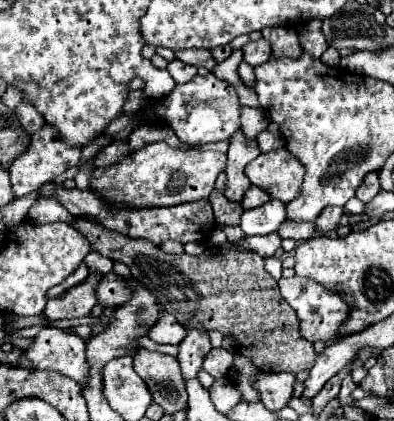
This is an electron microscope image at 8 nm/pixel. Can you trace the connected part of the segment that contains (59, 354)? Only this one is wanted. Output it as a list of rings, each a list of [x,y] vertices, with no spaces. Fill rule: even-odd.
[[[46,327],[36,335],[36,341],[26,351],[28,359],[32,361],[34,369],[52,369],[60,371],[62,375],[78,381],[80,385],[88,379],[88,365],[86,365],[86,341],[70,331],[62,331],[56,327]]]

